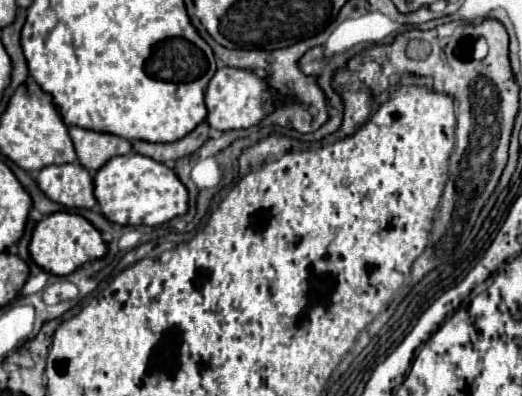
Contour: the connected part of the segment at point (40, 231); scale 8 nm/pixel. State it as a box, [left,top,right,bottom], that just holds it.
[29,212,107,276]

